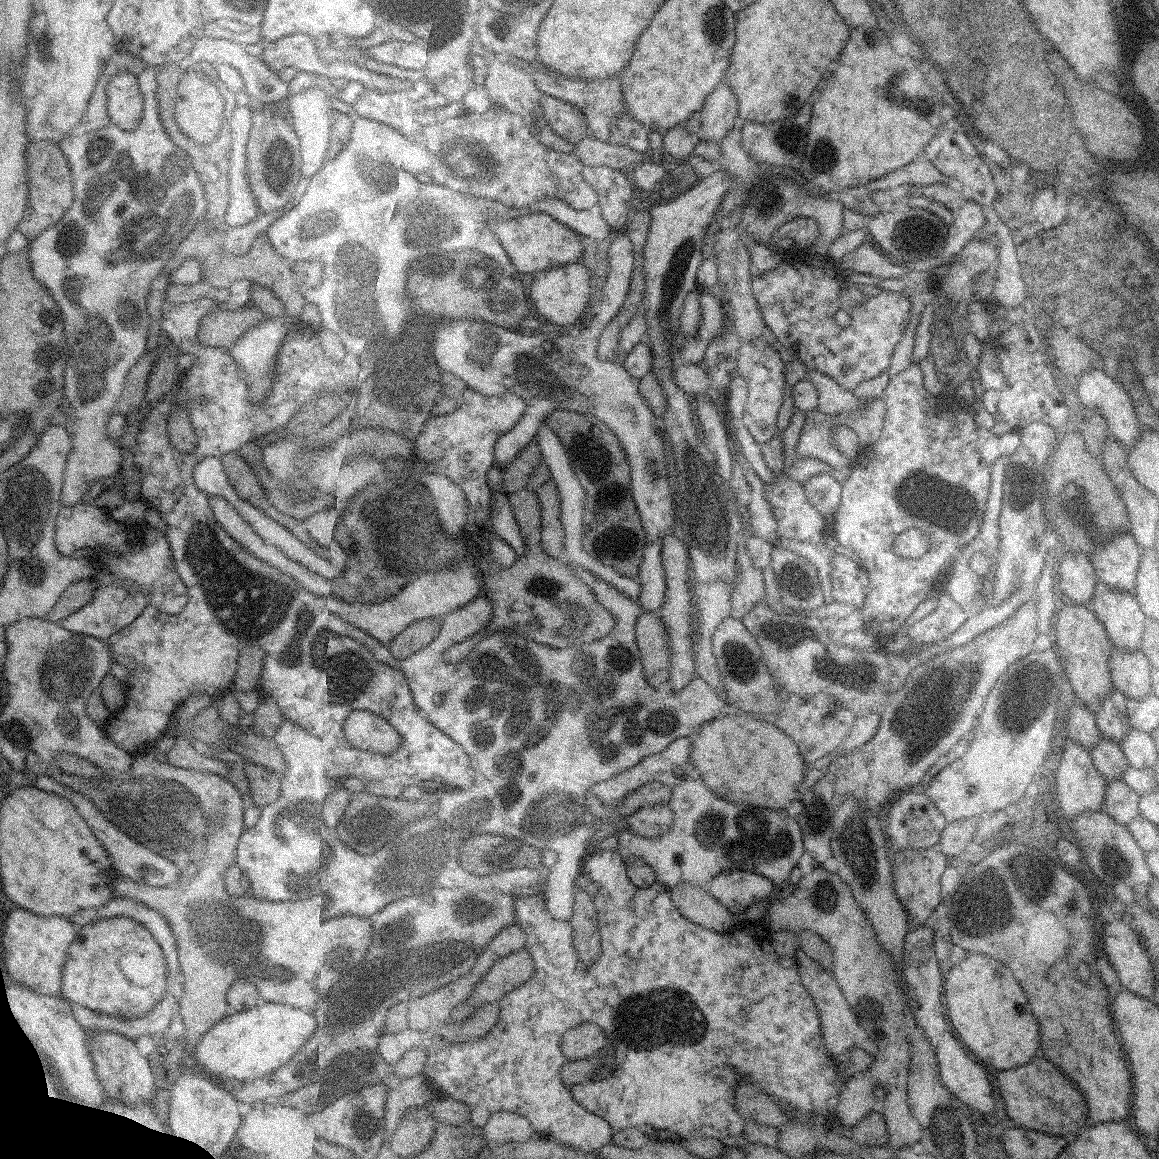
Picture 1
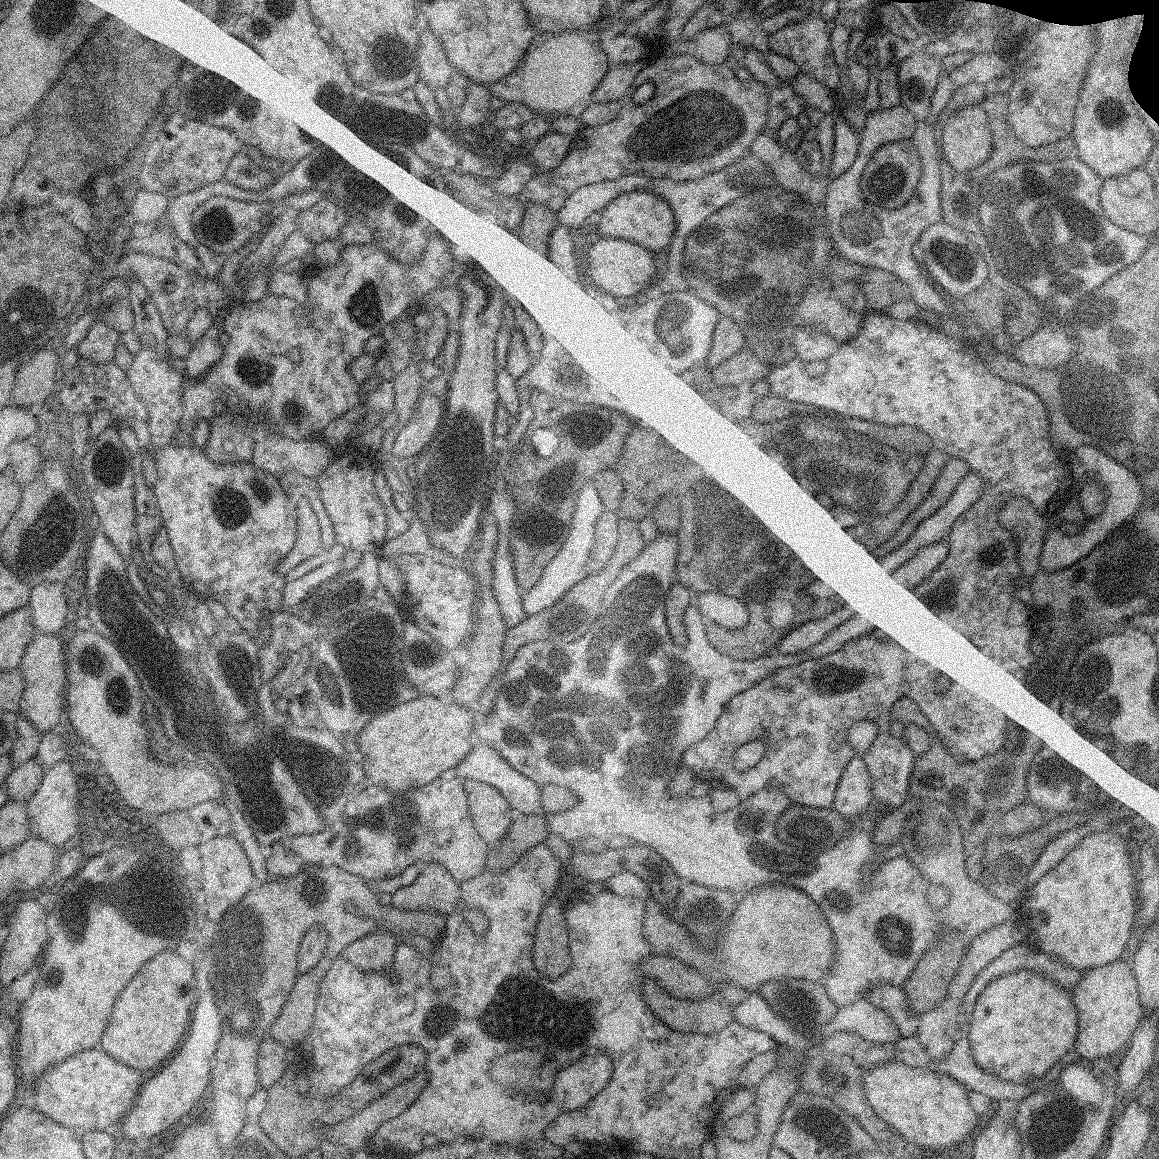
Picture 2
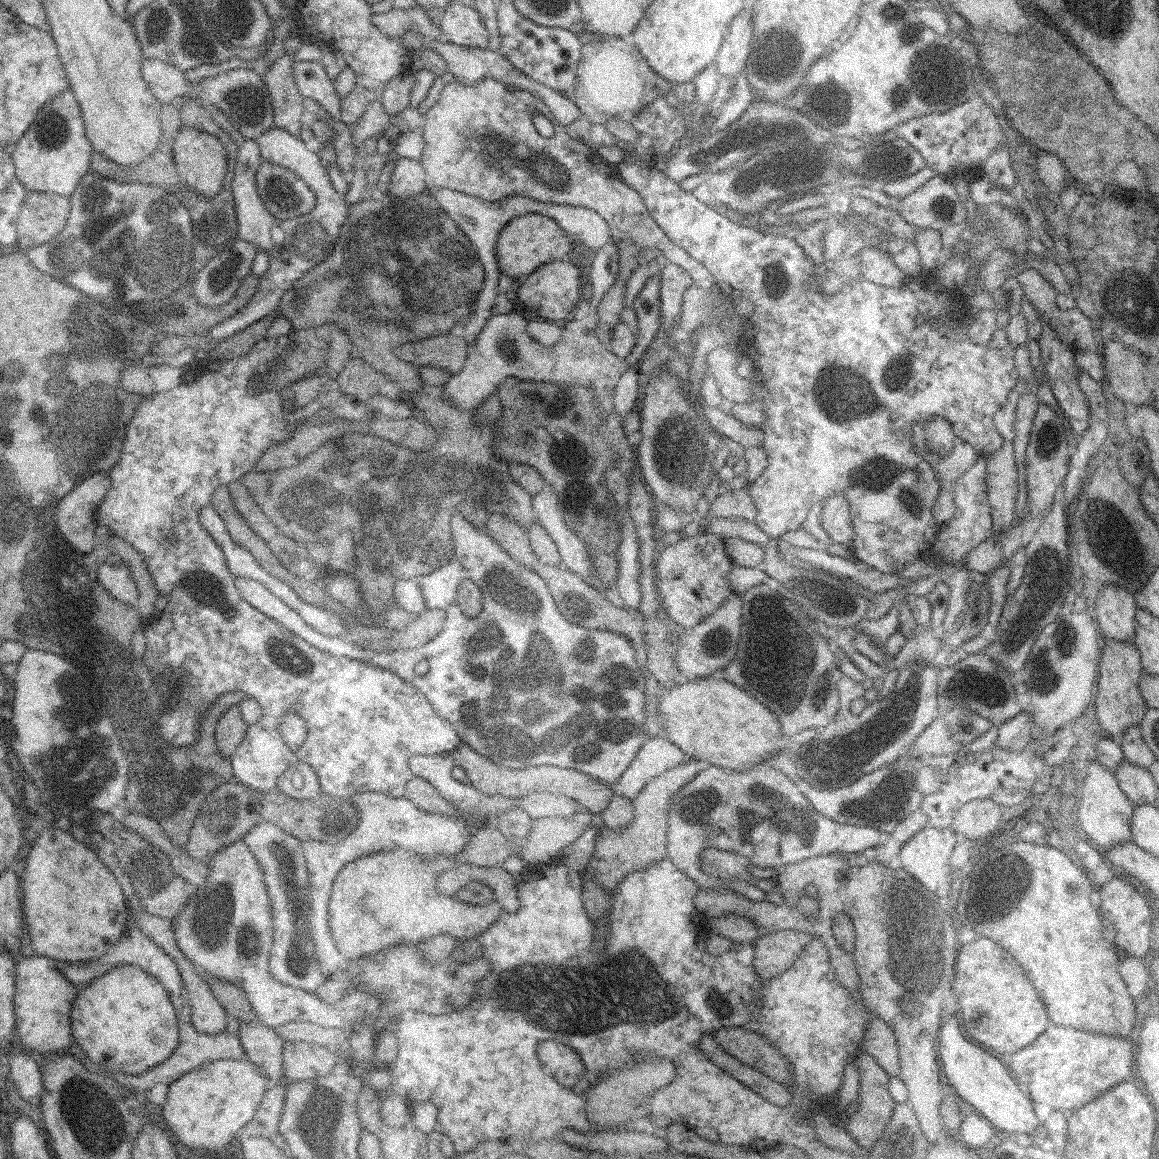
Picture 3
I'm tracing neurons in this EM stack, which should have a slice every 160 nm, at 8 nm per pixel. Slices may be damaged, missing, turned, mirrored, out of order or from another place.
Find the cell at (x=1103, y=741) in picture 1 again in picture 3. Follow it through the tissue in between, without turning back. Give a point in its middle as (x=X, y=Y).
(x=1137, y=784)

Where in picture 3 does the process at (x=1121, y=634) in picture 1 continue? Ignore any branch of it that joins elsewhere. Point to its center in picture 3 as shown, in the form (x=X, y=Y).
(x=1151, y=637)

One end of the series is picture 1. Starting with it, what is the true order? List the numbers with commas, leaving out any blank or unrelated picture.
1, 2, 3

